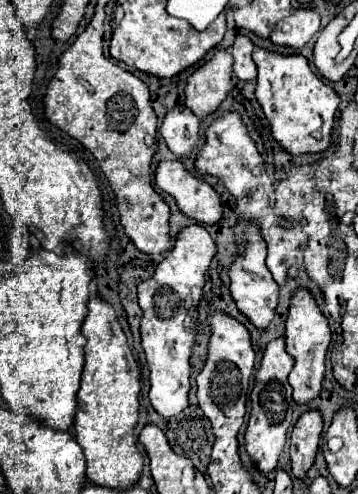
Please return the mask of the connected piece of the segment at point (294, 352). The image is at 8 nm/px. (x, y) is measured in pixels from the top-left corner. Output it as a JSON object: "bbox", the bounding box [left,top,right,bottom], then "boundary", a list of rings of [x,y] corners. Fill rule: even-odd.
{"bbox":[286,287,330,403],"boundary":[[[300,287],[292,299],[290,299],[290,307],[288,307],[288,317],[286,317],[286,351],[294,357],[294,369],[290,371],[290,385],[294,389],[292,397],[296,403],[308,403],[310,399],[320,395],[322,389],[322,379],[324,379],[324,357],[330,345],[330,329],[328,329],[328,321],[322,315],[314,295]]]}

